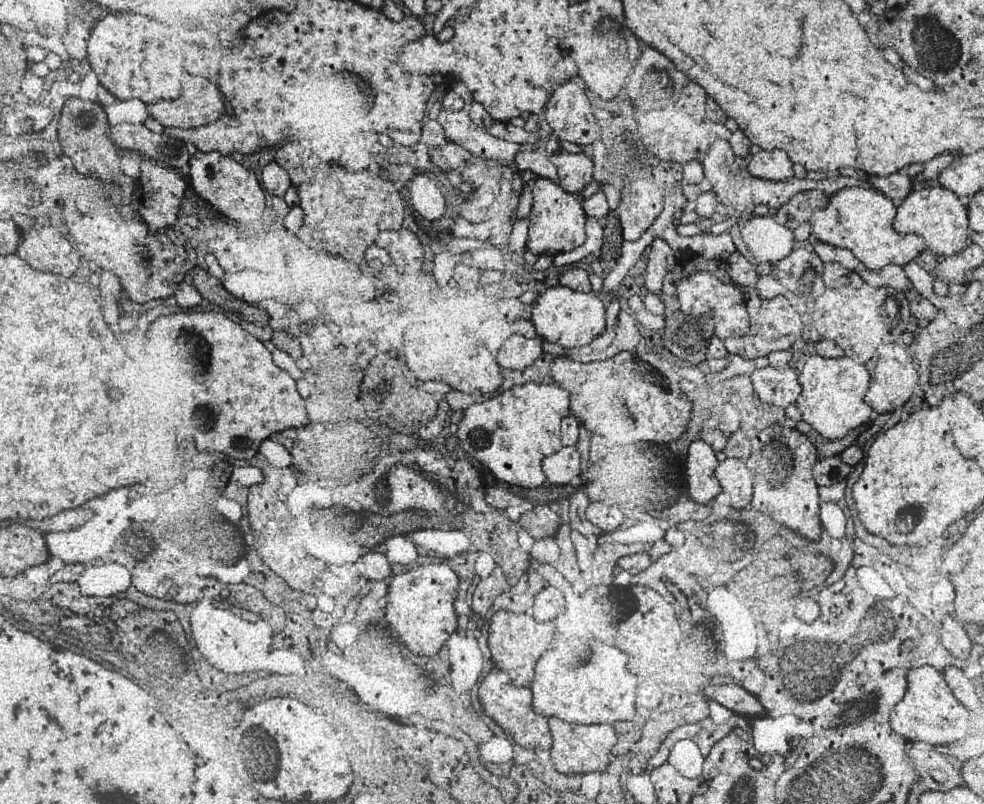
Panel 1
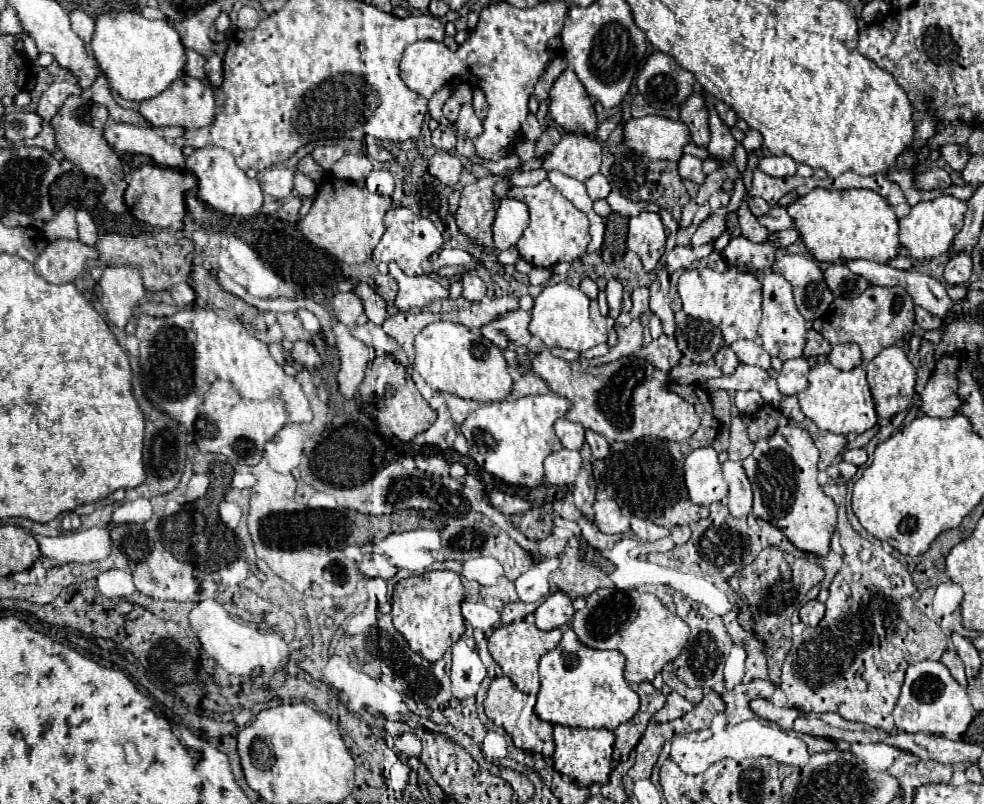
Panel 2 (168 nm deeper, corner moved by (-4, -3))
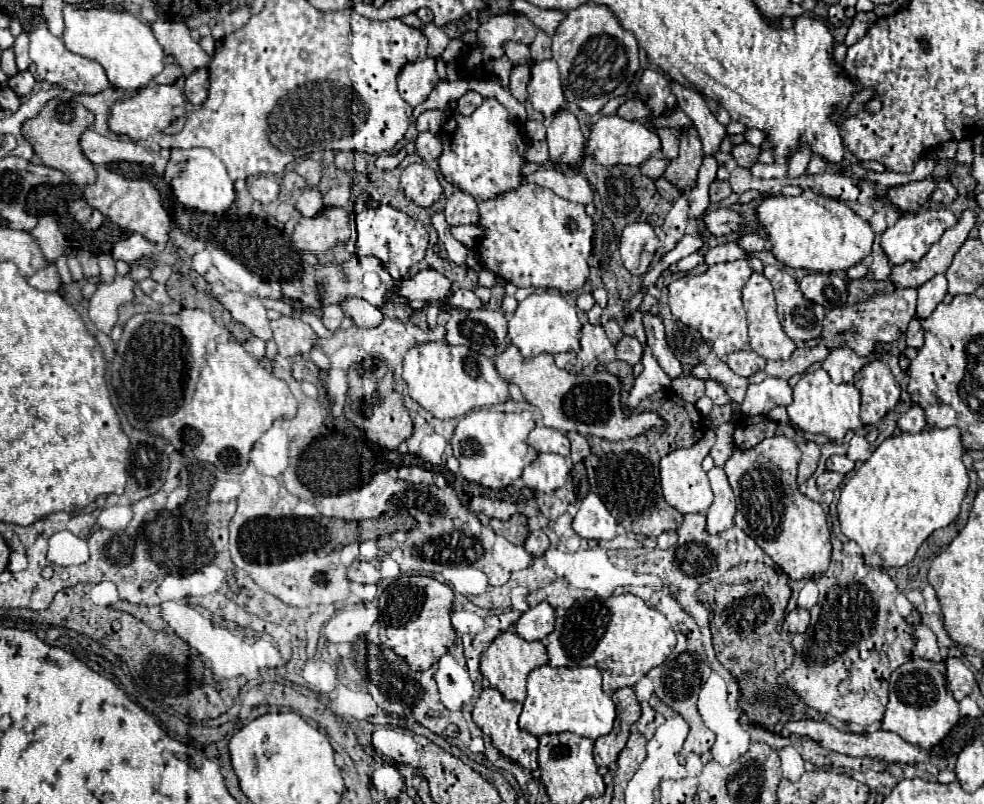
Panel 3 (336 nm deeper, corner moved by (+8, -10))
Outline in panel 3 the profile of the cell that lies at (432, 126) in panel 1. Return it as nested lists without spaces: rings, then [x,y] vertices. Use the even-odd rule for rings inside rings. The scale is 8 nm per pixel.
[[[426,131],[426,133],[420,133],[418,139],[416,139],[416,153],[424,159],[424,161],[434,161],[440,157],[442,153],[442,143],[440,143],[440,137]]]

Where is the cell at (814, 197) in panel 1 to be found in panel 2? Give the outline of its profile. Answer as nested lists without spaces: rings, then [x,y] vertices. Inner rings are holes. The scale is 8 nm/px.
[[[776,206],[772,208],[768,214],[758,218],[762,226],[766,226],[770,232],[780,232],[780,230],[788,230],[788,228],[796,228],[794,226],[794,218],[788,216],[788,206]]]

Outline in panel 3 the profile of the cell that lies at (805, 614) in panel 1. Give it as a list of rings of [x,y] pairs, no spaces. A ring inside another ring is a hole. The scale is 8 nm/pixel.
[[[794,609],[786,615],[782,629],[788,633],[804,633],[810,623],[810,613],[806,609]]]

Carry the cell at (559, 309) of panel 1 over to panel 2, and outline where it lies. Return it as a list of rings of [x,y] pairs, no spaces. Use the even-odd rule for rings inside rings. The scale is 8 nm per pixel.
[[[552,284],[546,286],[534,300],[528,330],[532,332],[532,336],[540,338],[548,348],[558,346],[574,352],[586,352],[596,344],[608,342],[608,332],[612,330],[612,326],[614,326],[612,316],[602,316],[598,302],[588,298],[582,290],[572,288],[570,284]]]

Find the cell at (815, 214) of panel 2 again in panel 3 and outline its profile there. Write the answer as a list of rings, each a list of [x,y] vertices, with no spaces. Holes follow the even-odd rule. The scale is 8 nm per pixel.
[[[810,189],[798,197],[772,195],[762,199],[756,207],[756,217],[766,239],[772,243],[774,257],[794,269],[818,273],[846,271],[872,251],[874,231],[870,225],[844,203],[816,195]]]

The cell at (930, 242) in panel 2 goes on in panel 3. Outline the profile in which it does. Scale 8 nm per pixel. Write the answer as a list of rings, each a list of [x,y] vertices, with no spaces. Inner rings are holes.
[[[940,207],[940,209],[920,209],[918,213],[910,213],[910,215],[902,215],[894,227],[888,227],[882,237],[880,237],[880,247],[882,251],[886,253],[890,265],[902,265],[906,261],[920,261],[928,249],[940,241],[942,233],[948,231],[952,225],[956,225],[956,215],[946,209],[946,207]]]

